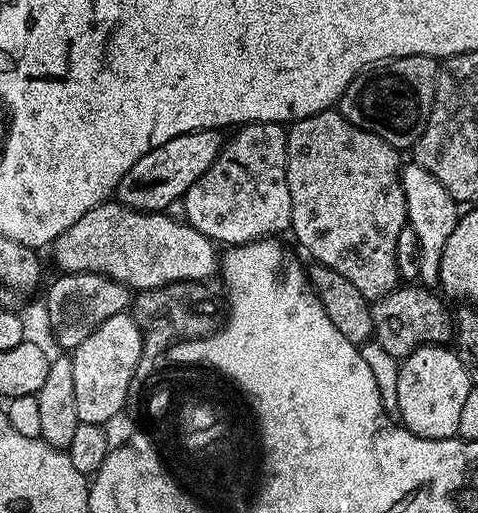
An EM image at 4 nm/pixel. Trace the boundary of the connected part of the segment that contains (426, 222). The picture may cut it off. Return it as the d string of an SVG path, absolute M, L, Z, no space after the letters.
M408 165L402 169L400 174L402 188L406 193L408 225L418 238L418 248L420 249L420 261L417 264L418 273L421 282L427 288L434 289L440 283L438 275L441 273L440 263L444 245L448 241L448 237L452 237L452 229L456 229L460 218L459 204L448 193L448 189L444 189L444 185L440 185L440 181L436 181L436 177L432 177L432 173L428 173L428 169L417 165L411 165L411 167Z

